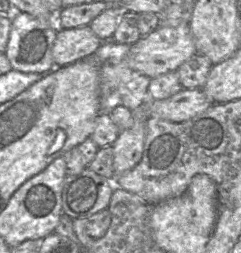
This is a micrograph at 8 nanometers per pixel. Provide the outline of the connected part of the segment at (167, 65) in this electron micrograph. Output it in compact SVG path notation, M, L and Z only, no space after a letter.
M181 24L177 27L159 26L151 34L141 37L130 46L127 63L131 70L153 79L168 72L175 72L181 64L195 54L197 50L189 24Z

